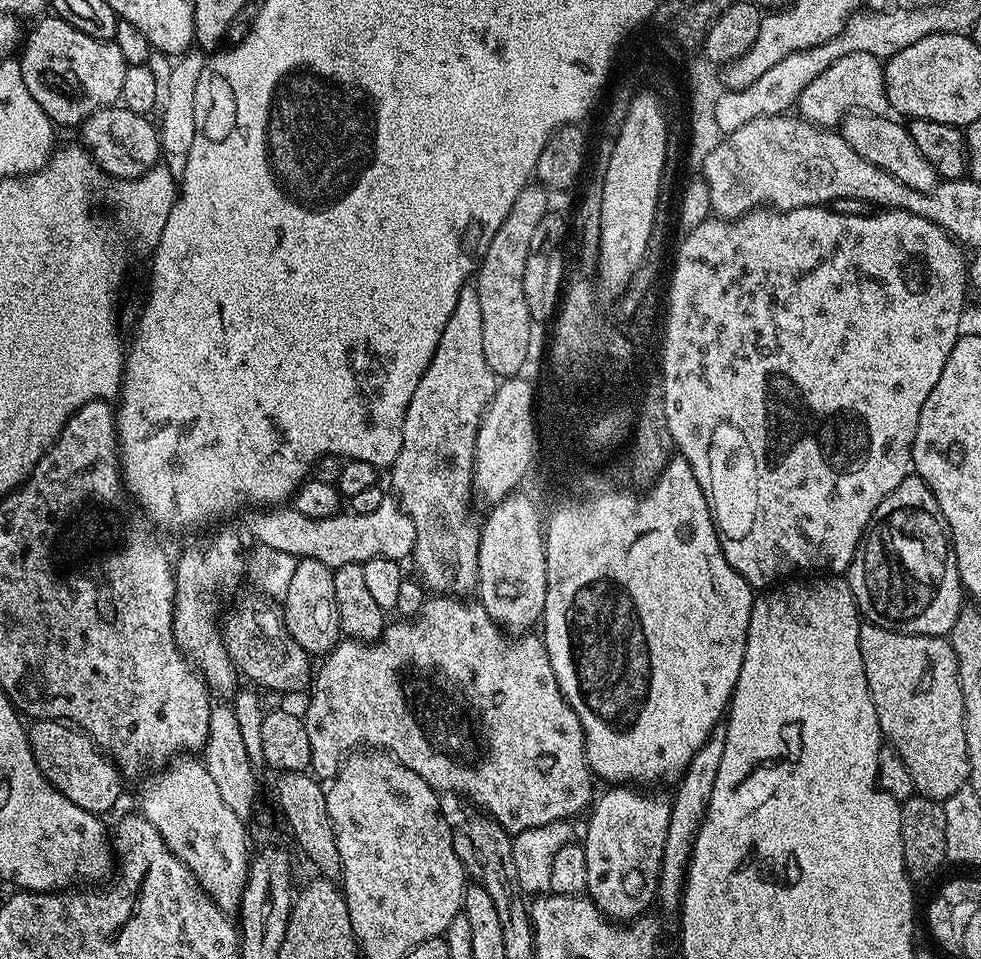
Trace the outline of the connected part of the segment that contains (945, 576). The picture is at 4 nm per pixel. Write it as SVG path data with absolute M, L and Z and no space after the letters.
M909 474L874 510L864 539L848 567L846 579L852 587L861 617L867 623L919 636L947 637L951 633L962 607L956 554L952 551L952 535L942 514L942 506L938 506L934 494L919 476Z

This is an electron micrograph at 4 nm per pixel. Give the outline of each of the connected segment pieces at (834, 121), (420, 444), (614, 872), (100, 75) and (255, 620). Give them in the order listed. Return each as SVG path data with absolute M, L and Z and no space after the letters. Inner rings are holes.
M855 52L840 58L806 86L798 101L799 108L798 112L802 118L827 128L837 127L850 111L885 115L889 111L889 99L886 98L883 61L865 52Z
M465 286L458 296L458 306L454 306L454 314L450 314L450 322L446 322L446 330L442 330L442 338L438 342L438 350L434 350L434 358L430 366L426 366L426 374L418 382L414 394L410 398L410 406L406 410L404 419L404 433L402 434L402 450L398 458L390 466L392 472L392 488L395 499L405 516L410 518L410 522L416 531L416 537L412 543L411 563L416 563L416 568L420 571L419 579L425 589L431 590L436 594L468 594L468 591L475 589L478 584L478 542L480 541L480 524L478 516L472 513L472 508L468 505L468 499L473 499L474 485L474 450L476 449L476 435L480 429L480 418L488 409L489 402L492 401L492 395L496 392L498 377L496 373L490 370L486 362L486 350L482 350L482 305L478 300L478 294L475 287Z
M612 786L609 792L604 792L595 797L594 803L591 805L590 813L592 817L588 820L588 829L584 832L582 843L584 845L584 853L586 854L586 889L587 895L594 901L597 908L604 913L605 917L611 918L617 922L627 922L635 920L637 916L641 916L649 911L648 903L655 901L658 896L658 885L660 883L660 867L662 866L662 854L666 850L666 826L670 826L670 806L672 805L669 793L652 792L656 790L645 790L640 786Z
M54 14L41 15L33 24L36 25L29 36L27 33L19 49L18 59L26 90L34 94L34 102L42 106L53 125L79 125L92 112L119 101L122 77L129 65L122 58L122 50L118 50L115 42L90 38L90 34L74 30L70 22Z
M249 591L225 616L223 613L220 636L232 663L254 683L261 684L256 686L269 688L272 692L288 692L298 687L304 679L309 679L310 653L302 650L302 646L290 638L290 630L286 630L284 625L281 605L260 591Z

